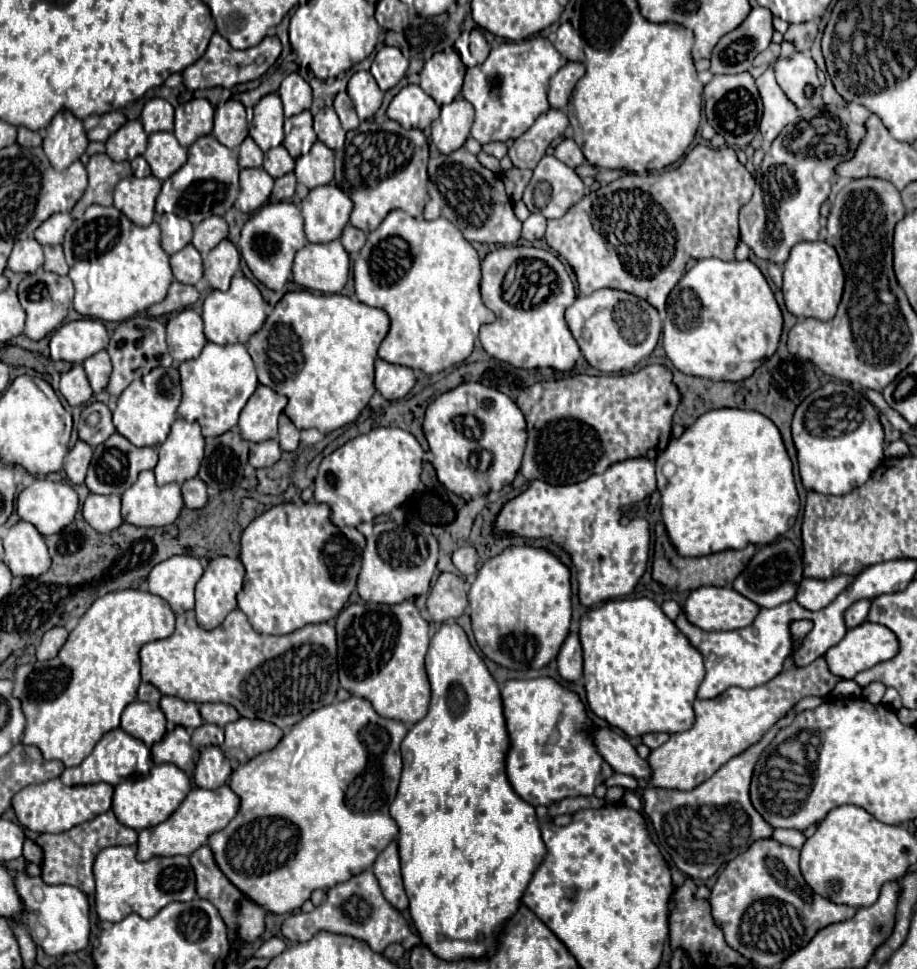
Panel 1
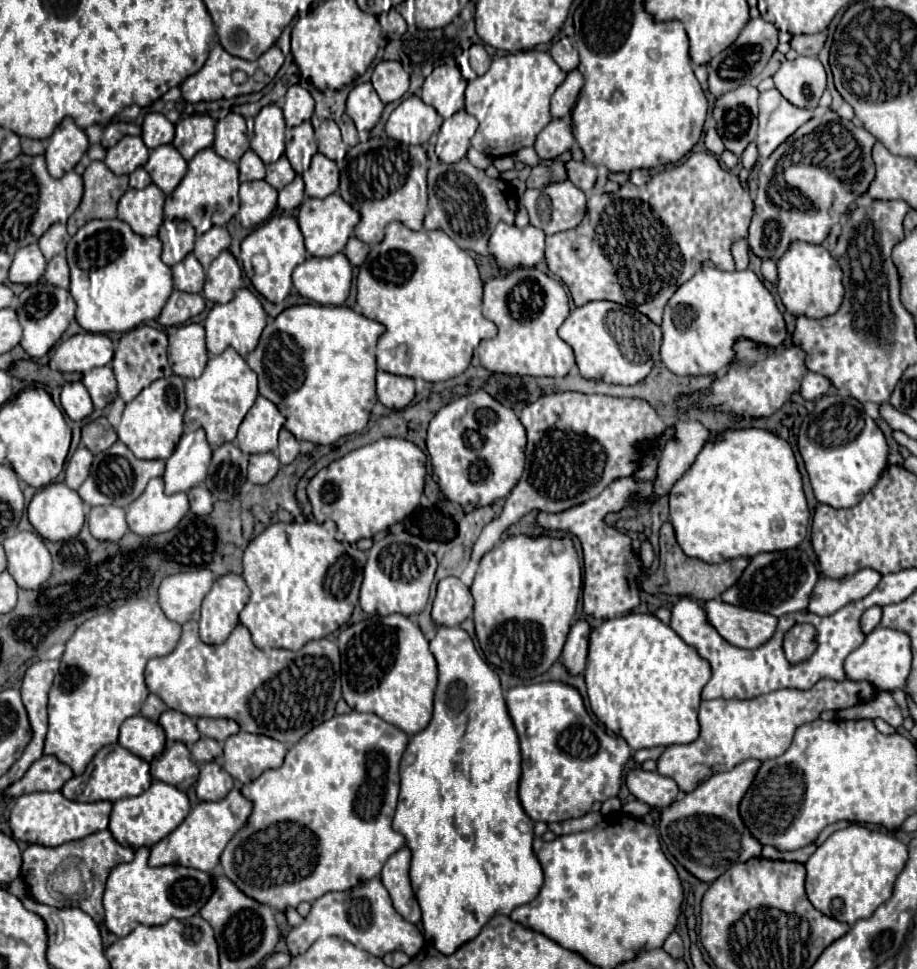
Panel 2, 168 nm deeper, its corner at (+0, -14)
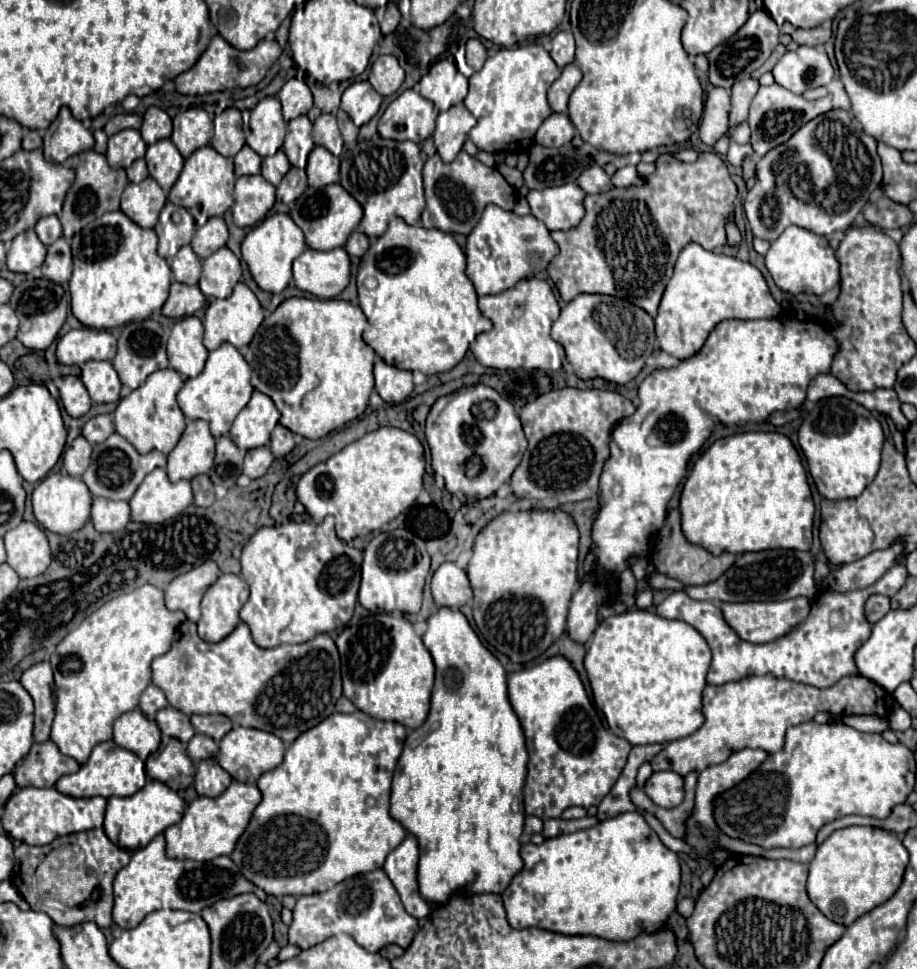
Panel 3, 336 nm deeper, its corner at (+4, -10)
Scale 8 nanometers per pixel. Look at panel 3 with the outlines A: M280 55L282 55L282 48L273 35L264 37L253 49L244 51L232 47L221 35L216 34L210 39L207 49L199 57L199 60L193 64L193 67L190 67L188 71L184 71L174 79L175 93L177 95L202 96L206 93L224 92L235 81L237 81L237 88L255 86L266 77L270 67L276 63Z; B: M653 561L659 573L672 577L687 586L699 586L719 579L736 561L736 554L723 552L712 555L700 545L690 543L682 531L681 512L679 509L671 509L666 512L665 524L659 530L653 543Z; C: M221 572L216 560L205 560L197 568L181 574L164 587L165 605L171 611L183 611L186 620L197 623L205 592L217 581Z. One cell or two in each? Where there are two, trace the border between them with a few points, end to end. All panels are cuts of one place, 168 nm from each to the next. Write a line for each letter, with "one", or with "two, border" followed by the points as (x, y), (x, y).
A: one
B: one
C: one

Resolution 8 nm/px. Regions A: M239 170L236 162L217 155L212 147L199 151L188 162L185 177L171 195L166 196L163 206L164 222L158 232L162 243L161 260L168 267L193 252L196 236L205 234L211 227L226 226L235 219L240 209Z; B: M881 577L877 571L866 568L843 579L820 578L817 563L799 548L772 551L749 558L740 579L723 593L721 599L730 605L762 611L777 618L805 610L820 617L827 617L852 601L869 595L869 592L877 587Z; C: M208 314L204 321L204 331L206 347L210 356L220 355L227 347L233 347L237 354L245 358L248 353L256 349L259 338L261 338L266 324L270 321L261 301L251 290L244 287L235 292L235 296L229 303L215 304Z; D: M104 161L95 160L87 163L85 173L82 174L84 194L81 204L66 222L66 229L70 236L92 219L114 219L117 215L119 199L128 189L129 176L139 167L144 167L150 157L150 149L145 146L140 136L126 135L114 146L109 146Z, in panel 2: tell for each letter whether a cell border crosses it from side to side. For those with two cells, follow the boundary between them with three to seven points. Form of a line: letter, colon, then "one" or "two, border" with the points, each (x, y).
A: two, border (164, 218), (178, 218), (181, 221), (186, 221), (196, 235)
B: two, border (819, 577), (812, 588), (806, 606), (807, 609)
C: one
D: two, border (104, 161), (116, 174), (125, 174), (127, 176)

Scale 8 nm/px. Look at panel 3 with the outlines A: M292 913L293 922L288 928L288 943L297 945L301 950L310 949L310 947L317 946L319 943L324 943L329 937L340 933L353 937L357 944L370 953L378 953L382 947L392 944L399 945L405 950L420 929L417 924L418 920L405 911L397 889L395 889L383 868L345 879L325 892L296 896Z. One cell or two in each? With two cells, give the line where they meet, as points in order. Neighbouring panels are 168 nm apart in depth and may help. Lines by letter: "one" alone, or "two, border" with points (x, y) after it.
A: one

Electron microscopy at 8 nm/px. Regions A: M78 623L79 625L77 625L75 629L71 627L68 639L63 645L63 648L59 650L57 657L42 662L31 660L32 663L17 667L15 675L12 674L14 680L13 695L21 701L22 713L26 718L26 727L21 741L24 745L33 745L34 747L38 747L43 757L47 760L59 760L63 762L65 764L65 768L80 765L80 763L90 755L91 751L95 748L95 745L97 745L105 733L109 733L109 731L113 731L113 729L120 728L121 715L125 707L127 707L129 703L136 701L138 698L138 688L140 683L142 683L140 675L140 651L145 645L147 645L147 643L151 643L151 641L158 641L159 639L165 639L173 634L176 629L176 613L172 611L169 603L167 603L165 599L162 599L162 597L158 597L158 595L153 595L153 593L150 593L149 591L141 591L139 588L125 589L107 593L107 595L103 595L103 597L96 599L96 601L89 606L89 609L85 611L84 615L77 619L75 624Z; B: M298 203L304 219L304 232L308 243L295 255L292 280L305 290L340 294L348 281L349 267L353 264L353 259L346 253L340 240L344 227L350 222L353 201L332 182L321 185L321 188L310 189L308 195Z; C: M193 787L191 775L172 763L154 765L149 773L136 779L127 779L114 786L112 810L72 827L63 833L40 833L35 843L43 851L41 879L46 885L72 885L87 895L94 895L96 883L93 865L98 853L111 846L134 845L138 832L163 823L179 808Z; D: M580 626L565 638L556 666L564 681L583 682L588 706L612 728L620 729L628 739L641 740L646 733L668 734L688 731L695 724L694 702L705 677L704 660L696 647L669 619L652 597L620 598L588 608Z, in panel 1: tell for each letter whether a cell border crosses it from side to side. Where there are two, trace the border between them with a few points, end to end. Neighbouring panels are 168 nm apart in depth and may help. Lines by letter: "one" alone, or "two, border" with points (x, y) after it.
A: one
B: two, border (339, 239), (334, 238), (326, 243), (308, 242)
C: two, border (112, 810), (111, 812), (122, 824), (138, 831)
D: two, border (577, 629), (582, 649), (582, 680)

